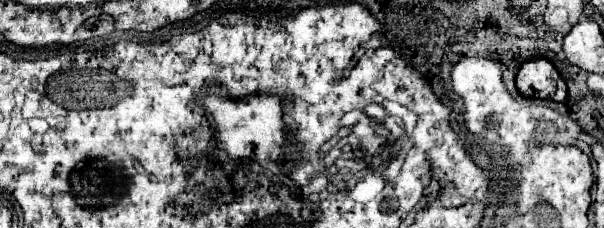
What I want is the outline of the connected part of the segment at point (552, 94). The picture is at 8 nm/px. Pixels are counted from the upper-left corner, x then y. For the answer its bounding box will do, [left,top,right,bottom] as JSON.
[516,58,566,102]

